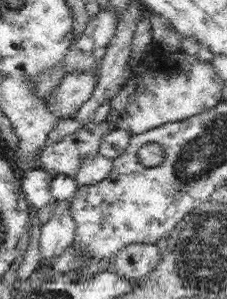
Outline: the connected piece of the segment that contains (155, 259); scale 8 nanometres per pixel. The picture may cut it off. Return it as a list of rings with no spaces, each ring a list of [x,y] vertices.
[[[149,241],[126,243],[116,251],[113,270],[135,282],[159,264],[161,253],[158,243]]]

